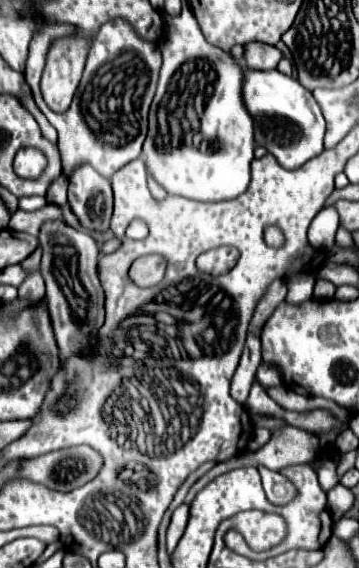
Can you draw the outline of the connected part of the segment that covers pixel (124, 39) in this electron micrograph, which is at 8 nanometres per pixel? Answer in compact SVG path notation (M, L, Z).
M116 18L112 22L106 22L90 44L84 78L76 90L72 106L66 112L56 114L42 100L40 78L52 40L72 34L76 34L76 28L66 24L50 24L42 28L42 32L38 32L30 44L30 56L24 76L28 86L32 88L40 112L58 130L58 148L62 154L64 176L70 176L70 172L74 172L78 164L90 164L98 174L110 178L116 170L136 160L142 152L148 126L148 108L156 90L158 70L162 64L160 50L156 44L140 40L126 20Z

